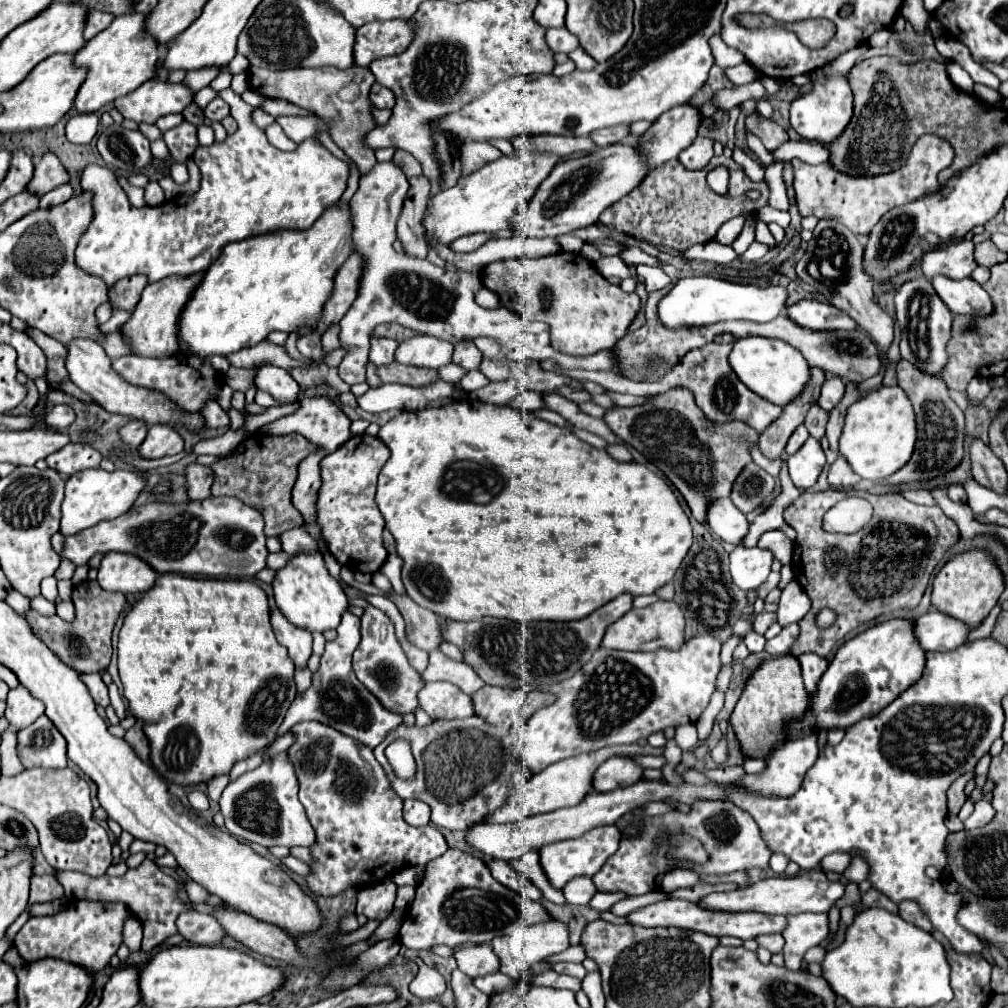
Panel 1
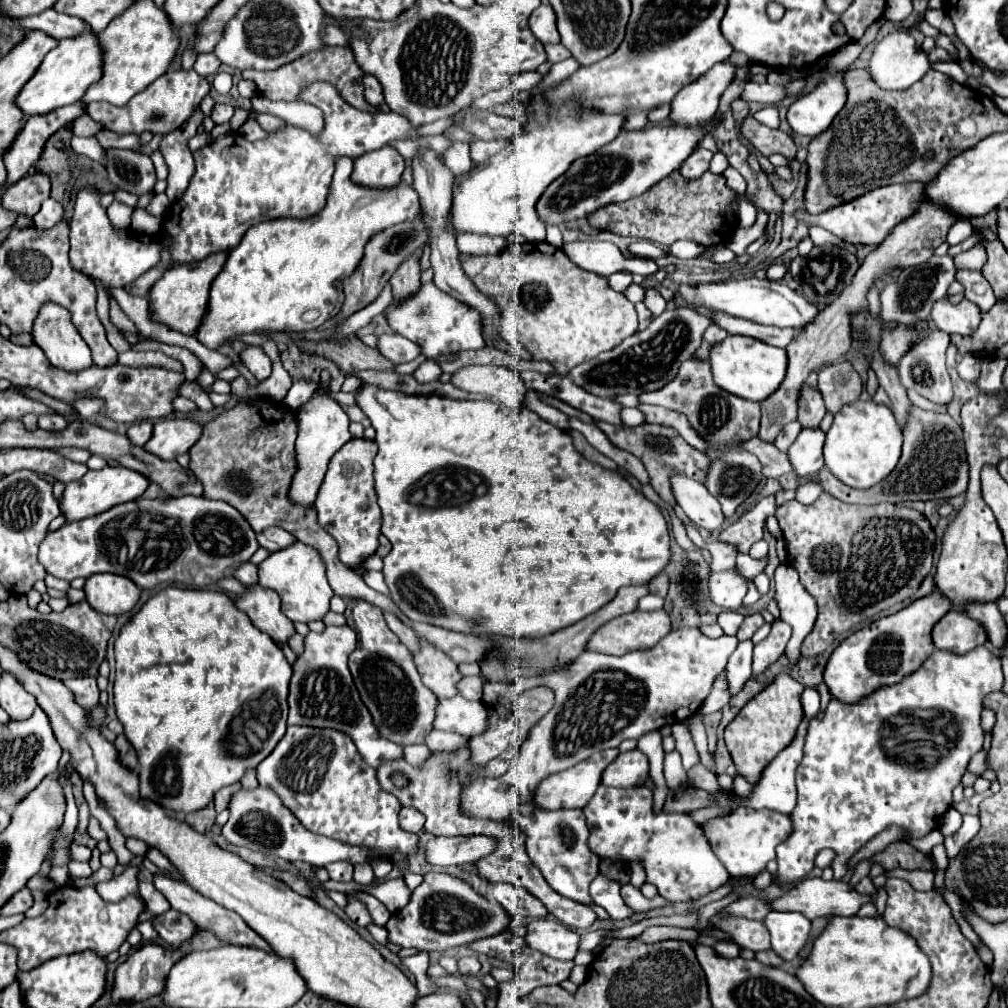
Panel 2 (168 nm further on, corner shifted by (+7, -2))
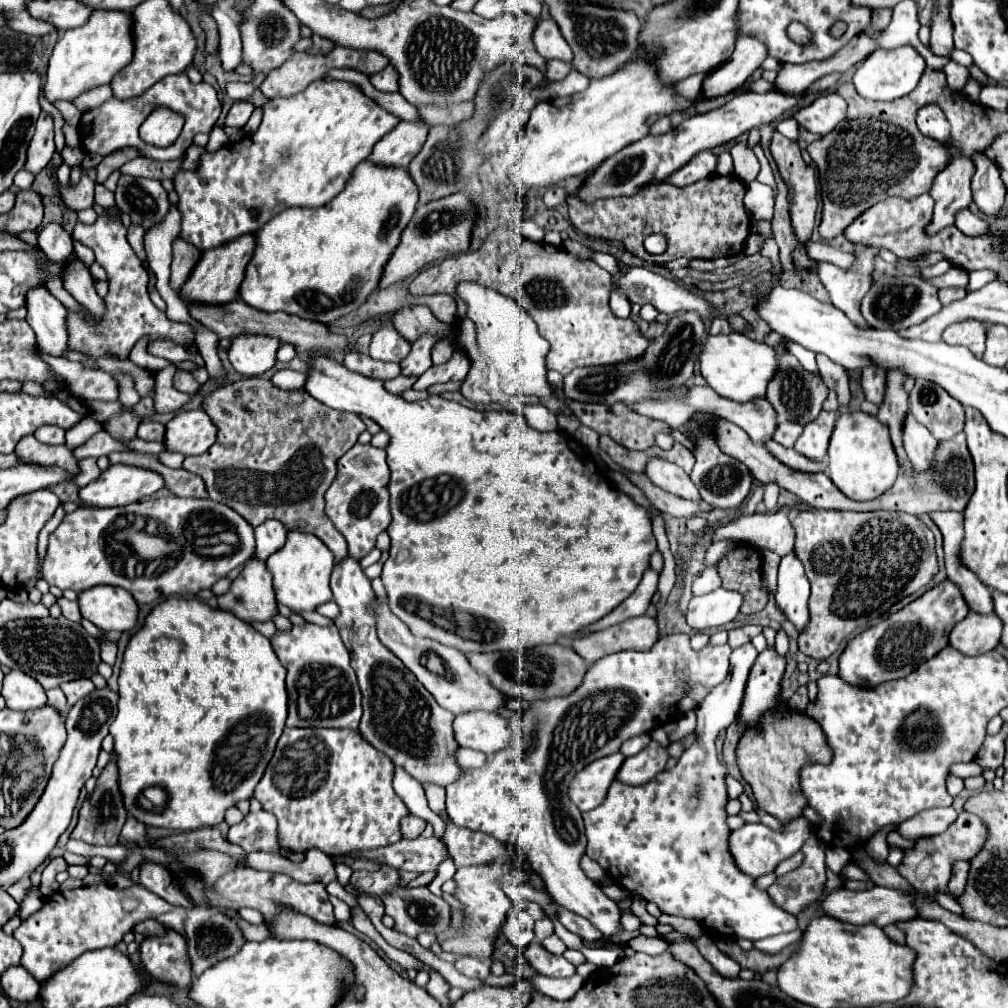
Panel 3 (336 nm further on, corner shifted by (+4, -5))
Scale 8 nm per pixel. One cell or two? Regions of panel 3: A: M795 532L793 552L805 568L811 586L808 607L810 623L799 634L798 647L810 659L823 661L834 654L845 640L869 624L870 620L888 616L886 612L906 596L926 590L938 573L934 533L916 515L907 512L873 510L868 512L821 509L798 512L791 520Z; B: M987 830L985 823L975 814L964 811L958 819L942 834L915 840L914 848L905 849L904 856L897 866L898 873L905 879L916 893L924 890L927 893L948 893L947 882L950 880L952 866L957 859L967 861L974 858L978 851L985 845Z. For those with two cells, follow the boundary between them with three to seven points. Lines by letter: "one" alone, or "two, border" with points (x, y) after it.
A: one
B: one

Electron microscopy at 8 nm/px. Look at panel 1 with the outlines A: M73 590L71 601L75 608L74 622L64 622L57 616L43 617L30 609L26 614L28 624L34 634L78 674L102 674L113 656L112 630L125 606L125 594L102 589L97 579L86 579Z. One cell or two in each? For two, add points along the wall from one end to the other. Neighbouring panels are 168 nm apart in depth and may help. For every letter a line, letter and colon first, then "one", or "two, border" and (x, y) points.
A: one

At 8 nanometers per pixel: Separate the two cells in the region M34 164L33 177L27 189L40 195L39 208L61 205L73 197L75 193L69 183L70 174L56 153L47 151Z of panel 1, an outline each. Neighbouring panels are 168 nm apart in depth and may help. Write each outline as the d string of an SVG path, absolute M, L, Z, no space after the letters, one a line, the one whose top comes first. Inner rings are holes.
M47 151L34 164L33 177L27 185L34 194L42 196L63 183L69 183L70 174L56 153Z
M63 183L40 196L39 208L50 208L61 205L74 195L74 188L70 183Z

